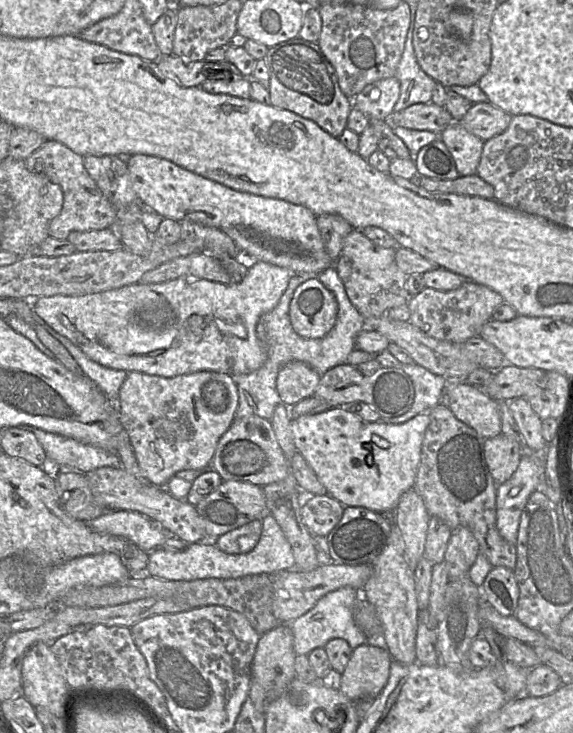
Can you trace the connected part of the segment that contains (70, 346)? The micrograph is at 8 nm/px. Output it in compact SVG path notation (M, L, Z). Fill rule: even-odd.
M54 330L53 334L60 340L63 348L71 354L82 368L86 377L93 381L110 399L118 401L120 388L128 372L109 368L93 361L69 339Z

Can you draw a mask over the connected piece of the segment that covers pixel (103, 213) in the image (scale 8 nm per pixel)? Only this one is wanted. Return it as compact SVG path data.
M46 140L43 145L24 160L26 168L43 175L58 184L63 191L63 206L58 216L49 224L49 235L58 240L66 240L73 231L91 231L112 228L116 222L116 209L99 189L84 167L84 157L64 144Z

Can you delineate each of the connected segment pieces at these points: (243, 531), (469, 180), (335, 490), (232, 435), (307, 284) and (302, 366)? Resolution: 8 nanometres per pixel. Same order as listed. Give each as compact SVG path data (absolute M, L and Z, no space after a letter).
M255 519L216 539L218 548L228 554L244 554L255 548L262 534L262 519Z
M477 174L460 176L454 180L438 180L418 176L416 182L431 192L452 193L465 196L478 196L484 199L494 198L494 188Z
M337 406L317 414L293 418L291 431L297 451L313 469L327 494L344 507L365 507L383 514L392 514L401 495L415 485L424 434L429 423L428 412L420 413L405 423L393 424L384 419L367 422L352 412L349 406Z
M252 415L235 419L220 438L212 460L223 481L235 480L265 486L285 479L291 472L290 465L281 449L271 420Z
M309 277L295 291L289 305L294 331L304 337L324 337L335 325L338 304L334 295L317 277Z
M290 361L284 364L277 375L276 388L281 402L291 407L314 395L321 375L308 364Z

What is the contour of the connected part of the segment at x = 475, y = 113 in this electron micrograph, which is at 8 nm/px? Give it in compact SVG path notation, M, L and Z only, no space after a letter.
M488 101L472 104L459 123L472 134L487 141L503 133L508 128L511 119L512 116L509 113Z

